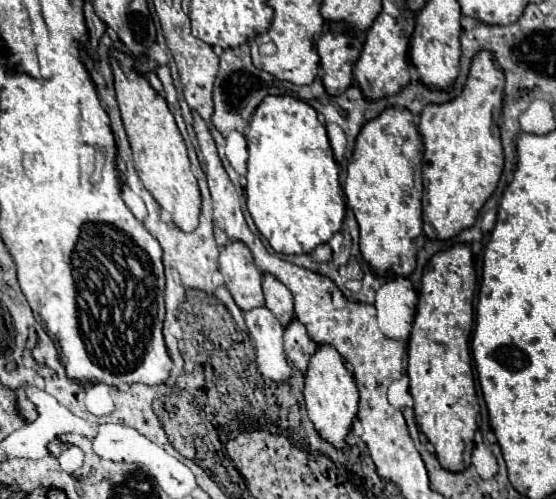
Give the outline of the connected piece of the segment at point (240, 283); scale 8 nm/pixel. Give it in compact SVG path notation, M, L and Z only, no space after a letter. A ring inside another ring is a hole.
M232 243L220 251L220 273L226 279L226 287L242 311L264 305L262 273L254 265L250 249L244 243Z

